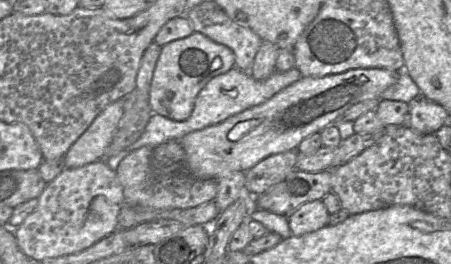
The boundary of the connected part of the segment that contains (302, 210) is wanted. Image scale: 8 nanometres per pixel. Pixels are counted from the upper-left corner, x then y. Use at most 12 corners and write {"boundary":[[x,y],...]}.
{"boundary":[[322,200],[301,205],[288,216],[292,235],[329,225]]}

